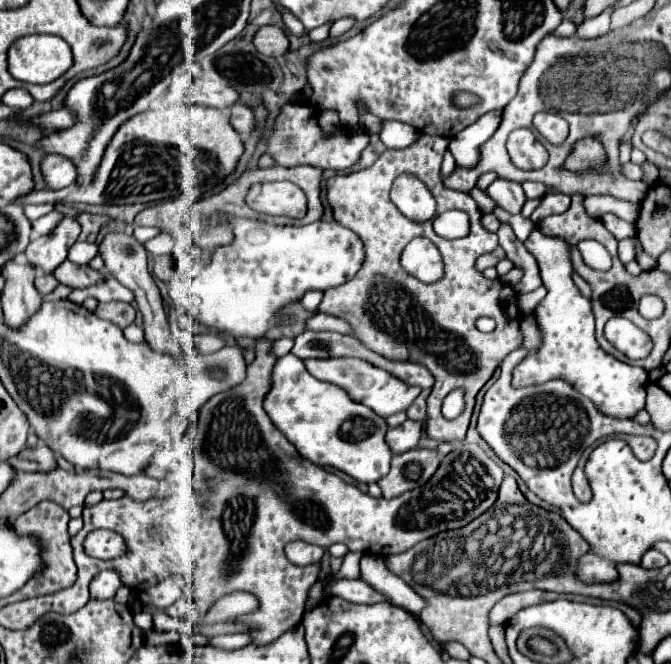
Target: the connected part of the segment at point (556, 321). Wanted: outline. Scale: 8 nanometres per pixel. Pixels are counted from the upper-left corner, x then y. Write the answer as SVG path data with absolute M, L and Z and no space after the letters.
M535 228L525 240L525 248L539 264L543 286L547 286L547 296L533 312L541 332L541 344L513 368L511 384L515 388L525 388L549 382L549 378L563 378L577 392L587 396L601 414L617 420L633 420L637 412L645 408L647 370L619 362L599 348L595 340L591 302L581 296L579 288L571 280L571 246L563 238L545 236Z

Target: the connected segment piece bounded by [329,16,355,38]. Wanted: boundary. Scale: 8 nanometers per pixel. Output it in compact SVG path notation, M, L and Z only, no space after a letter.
M345 16L345 18L339 18L339 20L335 20L335 24L331 26L331 32L329 32L329 36L341 36L341 34L345 34L351 26L355 24L355 18L353 16Z

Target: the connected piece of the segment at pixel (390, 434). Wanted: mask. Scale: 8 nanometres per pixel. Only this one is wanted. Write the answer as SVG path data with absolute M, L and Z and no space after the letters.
M405 420L397 428L389 428L385 438L387 438L391 452L401 454L401 452L407 452L411 448L417 448L417 442L421 438L421 428L423 428L421 422L411 422L411 420Z

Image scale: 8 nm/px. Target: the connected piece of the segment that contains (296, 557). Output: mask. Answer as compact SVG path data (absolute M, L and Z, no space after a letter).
M295 540L295 542L289 542L285 546L285 554L287 554L287 558L293 564L297 564L297 566L309 566L309 564L317 564L321 560L323 548L307 544L307 542L301 542L301 540Z

